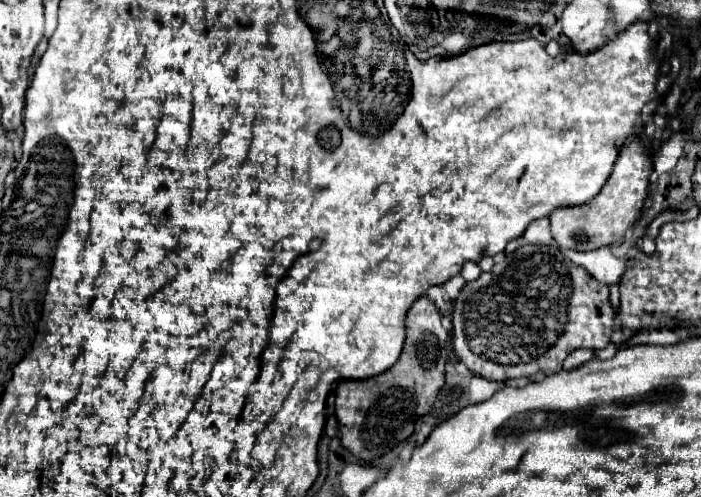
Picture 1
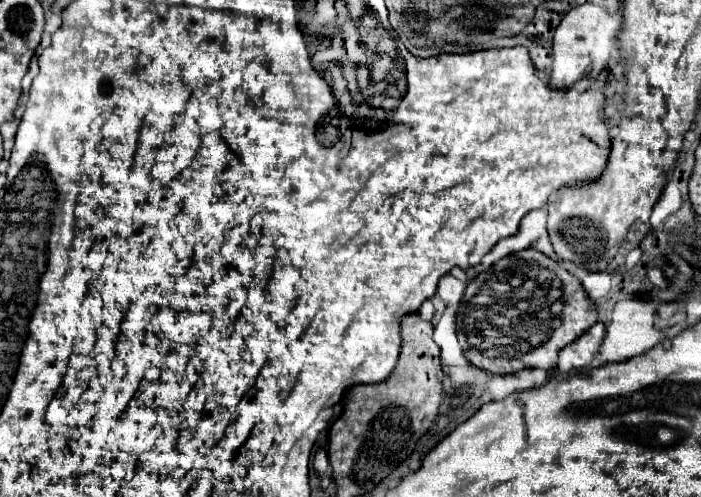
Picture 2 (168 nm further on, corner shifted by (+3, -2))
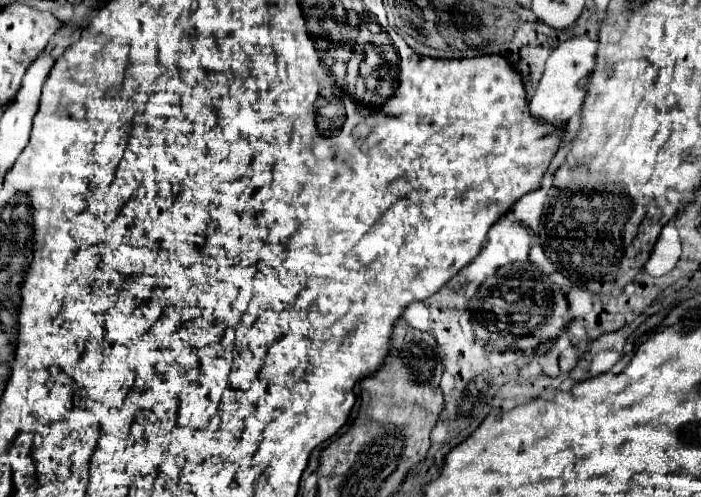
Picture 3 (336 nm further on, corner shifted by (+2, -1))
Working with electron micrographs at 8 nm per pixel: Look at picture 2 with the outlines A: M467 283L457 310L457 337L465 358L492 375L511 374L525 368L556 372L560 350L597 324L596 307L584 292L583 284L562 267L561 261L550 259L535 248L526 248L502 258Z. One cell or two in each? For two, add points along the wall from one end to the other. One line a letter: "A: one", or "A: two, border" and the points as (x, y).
A: one

